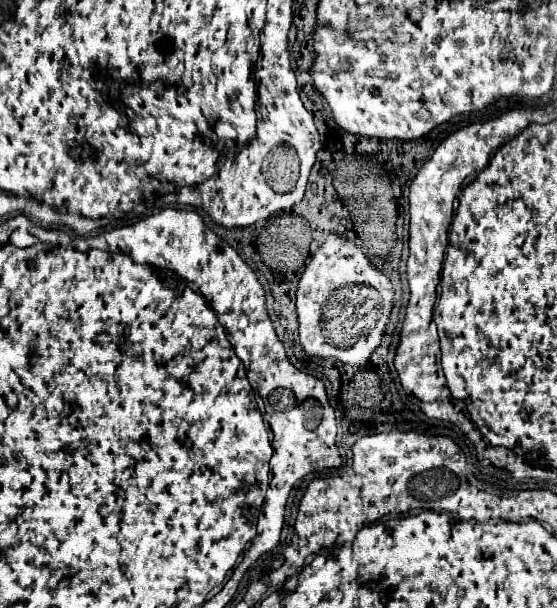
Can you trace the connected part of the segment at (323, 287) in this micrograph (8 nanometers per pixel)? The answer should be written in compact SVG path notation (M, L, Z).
M329 233L299 279L299 339L303 351L311 357L335 357L343 365L363 369L381 345L391 317L395 289L389 275L377 269L365 253L342 242L337 233Z

